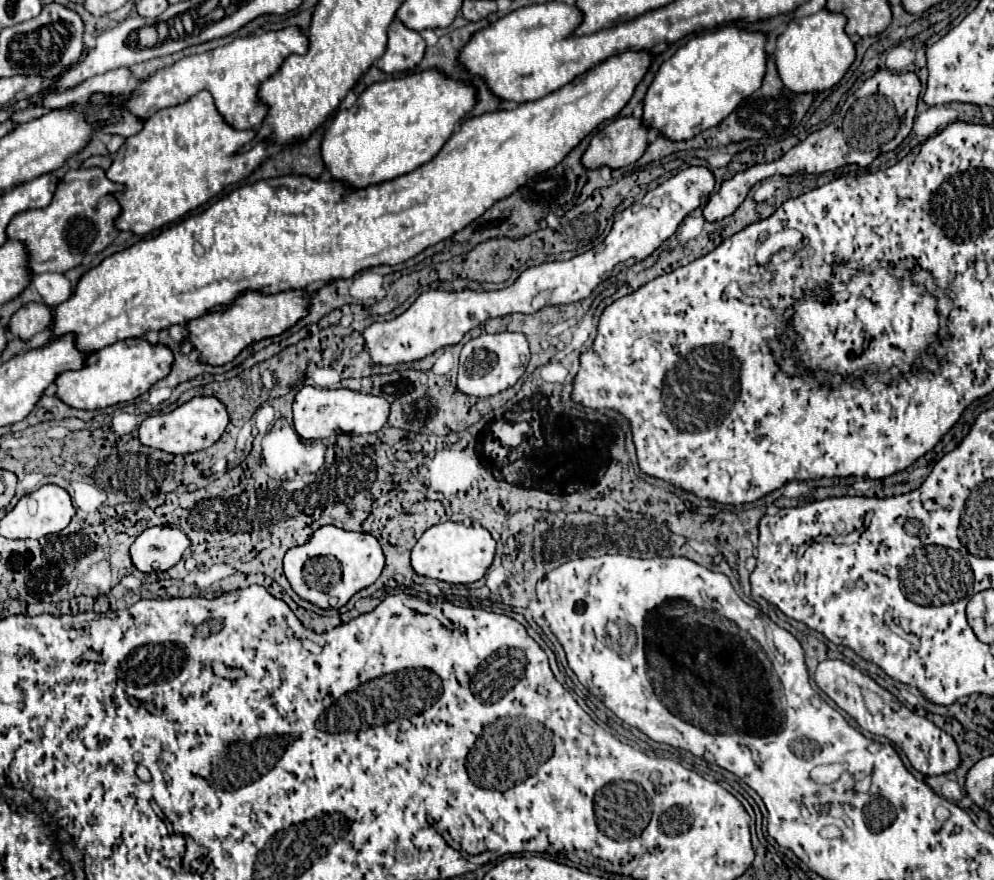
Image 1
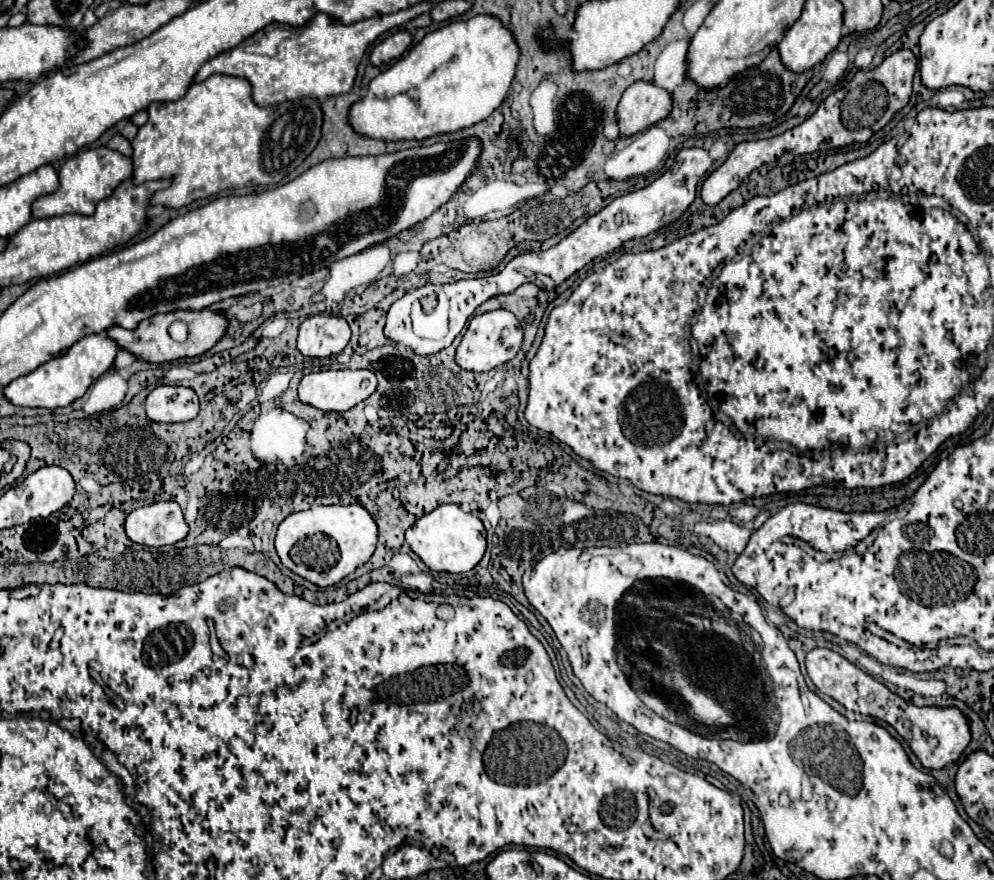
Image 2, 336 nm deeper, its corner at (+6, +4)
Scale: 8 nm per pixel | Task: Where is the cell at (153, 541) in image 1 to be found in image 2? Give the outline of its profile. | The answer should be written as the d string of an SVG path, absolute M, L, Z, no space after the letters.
M158 501L132 511L126 517L126 535L134 543L162 547L184 539L188 523L176 501Z

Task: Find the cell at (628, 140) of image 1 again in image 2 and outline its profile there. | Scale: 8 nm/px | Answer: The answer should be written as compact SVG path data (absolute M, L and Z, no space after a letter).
M636 81L624 91L618 103L620 133L624 135L640 133L668 117L670 111L672 95L666 89L650 81Z

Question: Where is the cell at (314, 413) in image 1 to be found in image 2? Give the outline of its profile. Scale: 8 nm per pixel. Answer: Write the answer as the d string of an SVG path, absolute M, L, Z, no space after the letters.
M340 369L304 375L298 387L300 401L322 411L346 411L376 391L376 377L368 369Z

